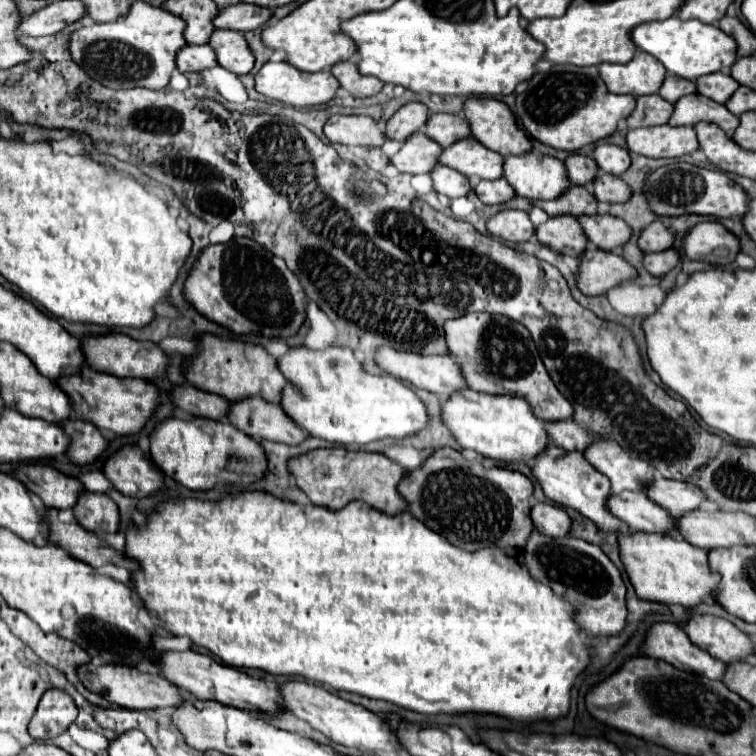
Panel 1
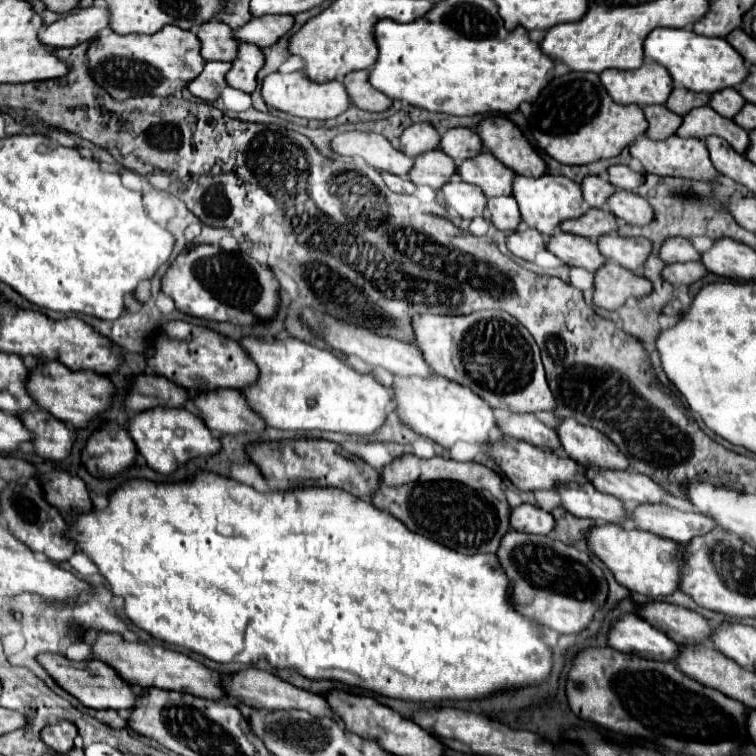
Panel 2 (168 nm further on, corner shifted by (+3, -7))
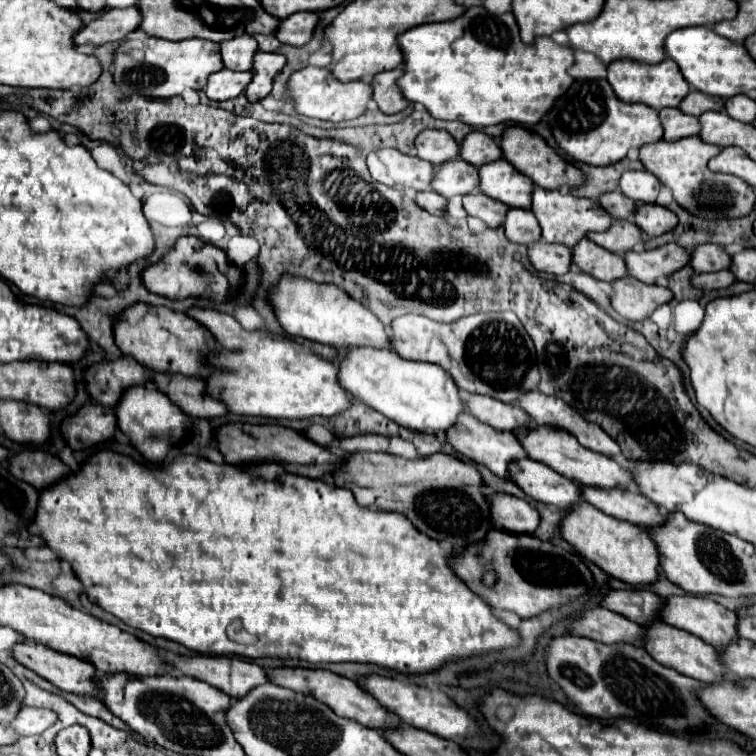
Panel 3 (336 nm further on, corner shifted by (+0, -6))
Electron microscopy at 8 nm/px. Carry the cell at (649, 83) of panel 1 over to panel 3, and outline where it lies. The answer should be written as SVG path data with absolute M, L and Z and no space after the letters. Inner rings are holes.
M668 57L656 65L644 65L644 63L632 61L632 59L612 61L608 65L608 83L612 85L612 89L620 101L644 103L654 109L678 107L680 99L684 99L684 95L690 91L688 83L684 83L684 79L680 79L680 71L676 71L676 63L672 63L672 59L668 59Z

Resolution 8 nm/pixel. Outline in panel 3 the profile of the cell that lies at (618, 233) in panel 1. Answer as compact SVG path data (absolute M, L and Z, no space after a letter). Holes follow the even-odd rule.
M666 243L656 249L630 249L622 257L628 273L642 283L656 283L660 277L688 265L688 249L676 243Z

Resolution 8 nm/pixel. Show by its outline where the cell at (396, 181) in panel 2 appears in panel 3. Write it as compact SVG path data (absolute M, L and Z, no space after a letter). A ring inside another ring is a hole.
M418 191L414 195L414 201L424 207L426 211L434 213L434 215L442 215L444 213L444 205L446 205L446 199L442 195L438 195L436 191Z

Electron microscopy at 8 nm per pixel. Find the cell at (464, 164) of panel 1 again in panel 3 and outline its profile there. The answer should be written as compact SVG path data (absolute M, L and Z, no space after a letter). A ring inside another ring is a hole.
M496 159L478 167L480 191L508 207L528 209L528 199L532 193L532 179L516 171L506 159Z

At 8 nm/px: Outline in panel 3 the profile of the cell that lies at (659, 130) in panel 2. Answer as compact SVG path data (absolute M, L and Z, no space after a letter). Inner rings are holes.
M666 107L658 111L662 127L664 127L664 139L666 141L676 141L682 137L690 137L690 135L698 135L698 117L686 115L676 107Z

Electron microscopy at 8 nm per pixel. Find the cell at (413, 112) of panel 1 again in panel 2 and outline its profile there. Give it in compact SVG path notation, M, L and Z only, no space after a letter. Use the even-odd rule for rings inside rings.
M427 122L413 124L405 128L405 132L399 138L401 152L407 156L419 156L421 152L429 152L433 148L439 148L441 134Z

